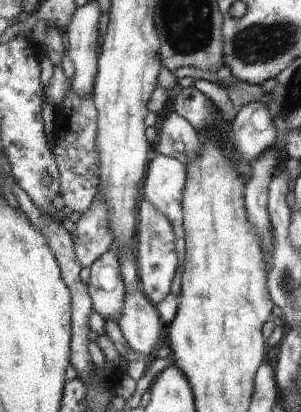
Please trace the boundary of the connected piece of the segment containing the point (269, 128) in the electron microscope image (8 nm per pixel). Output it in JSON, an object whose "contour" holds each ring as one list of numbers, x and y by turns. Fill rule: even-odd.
{"contour":[[253,101,240,106,232,124,233,146,247,162,254,161,273,146,278,136,274,118,265,103]]}

